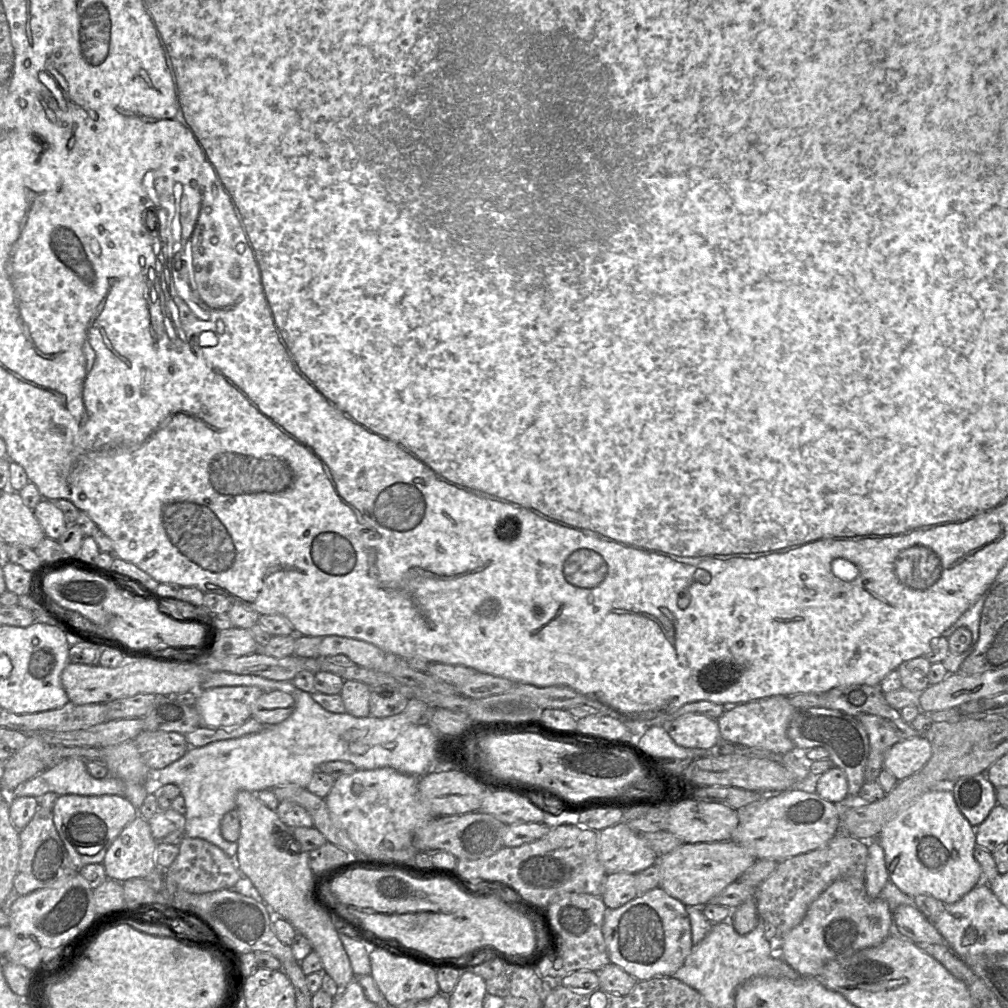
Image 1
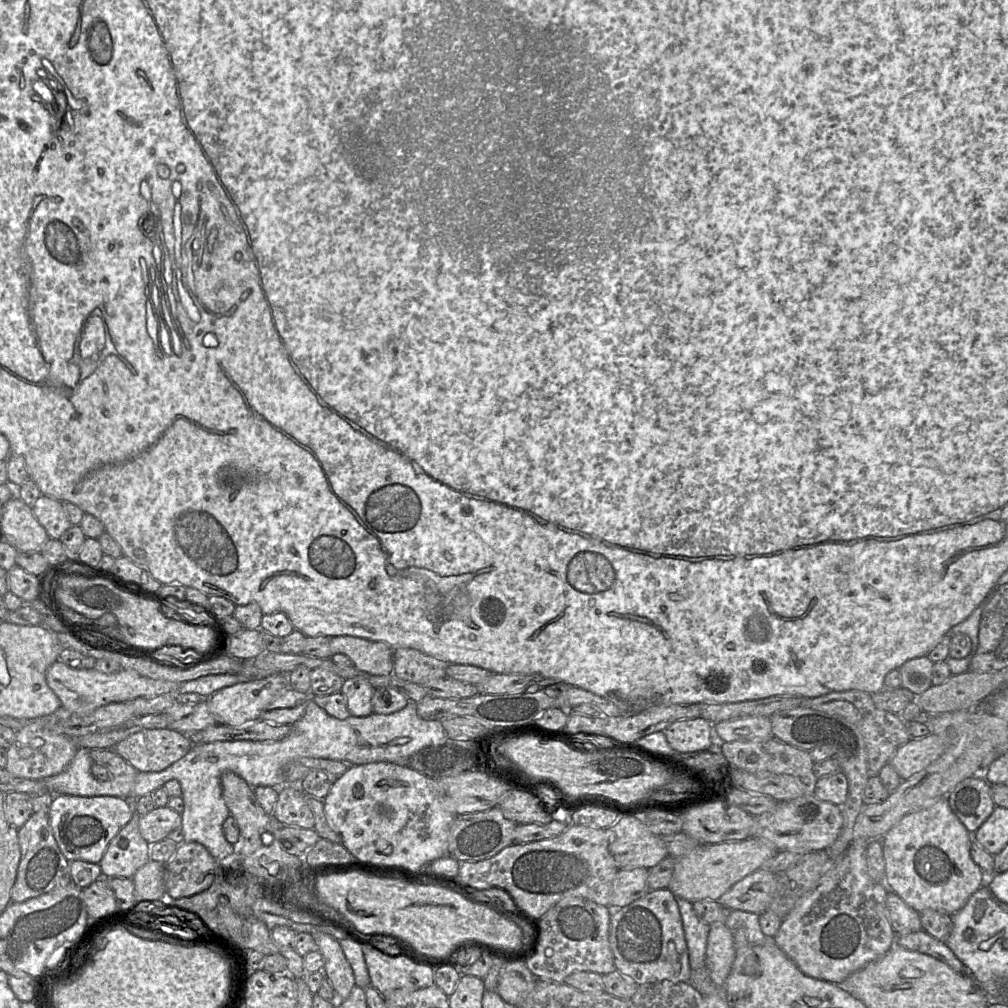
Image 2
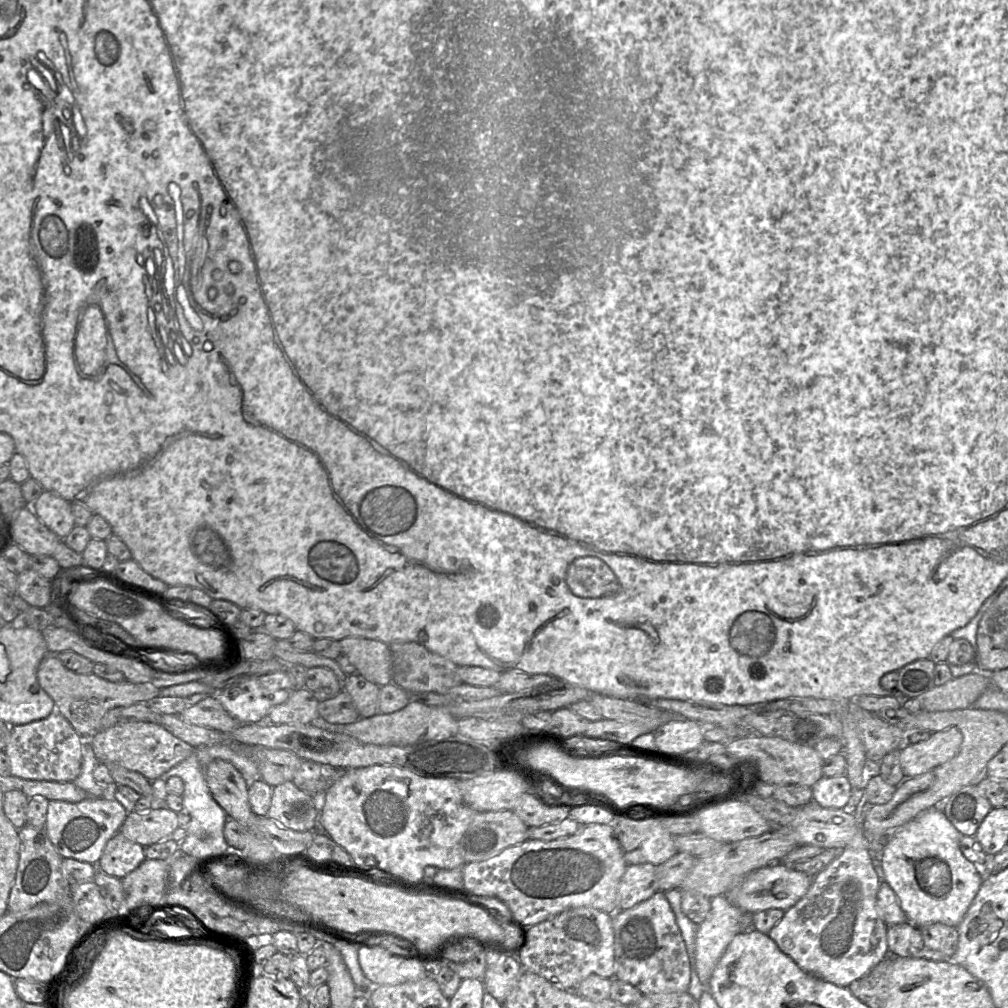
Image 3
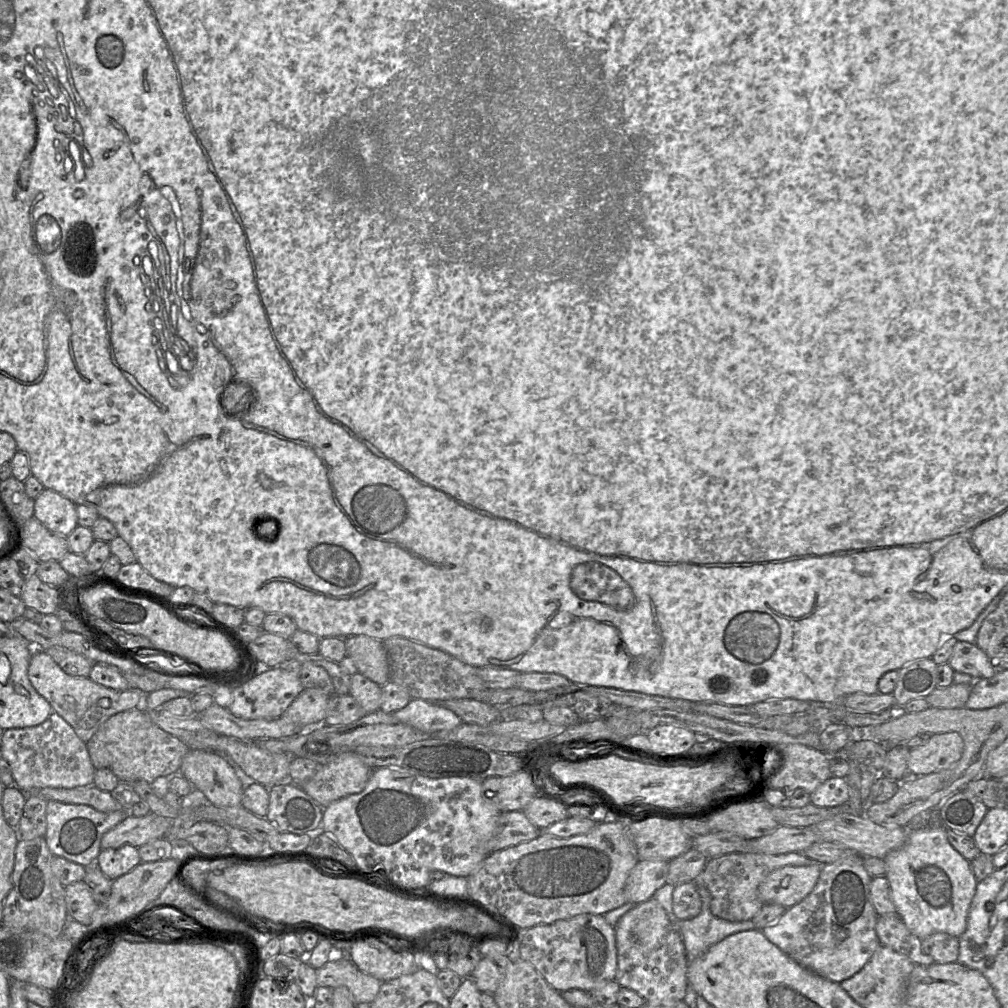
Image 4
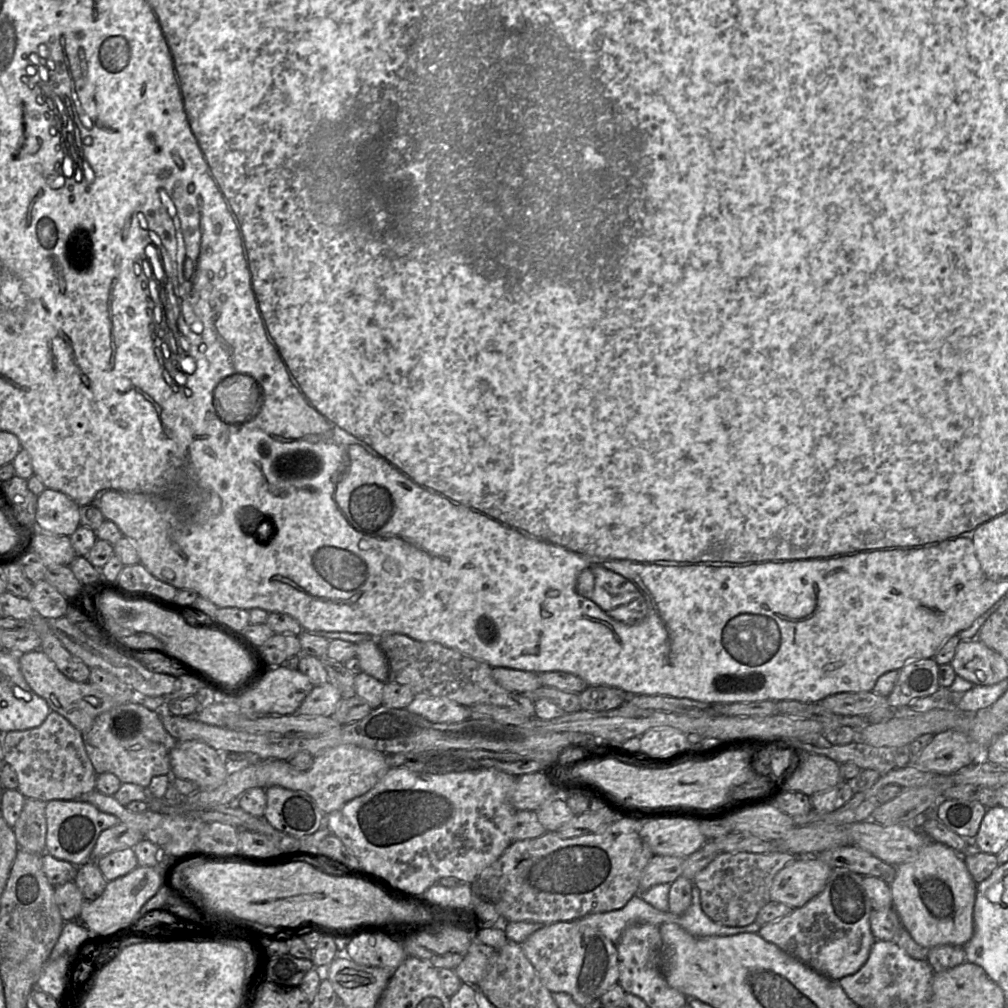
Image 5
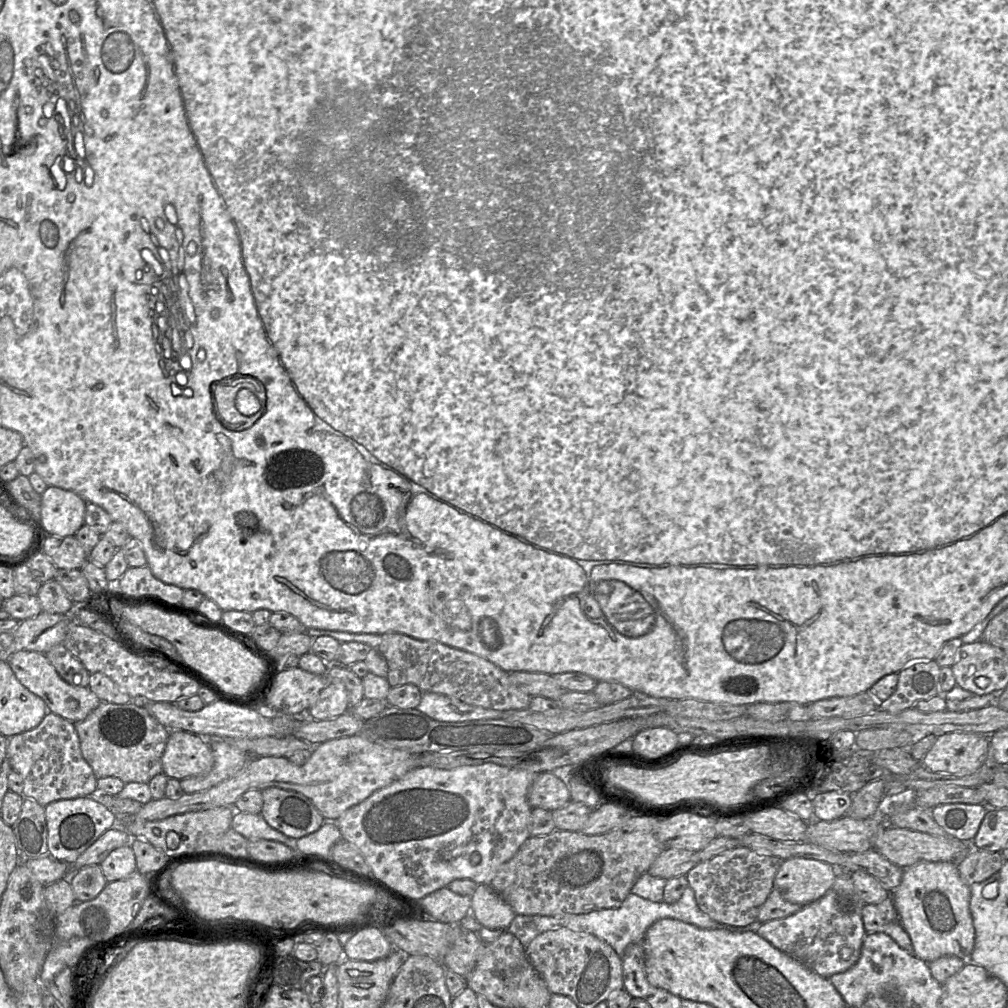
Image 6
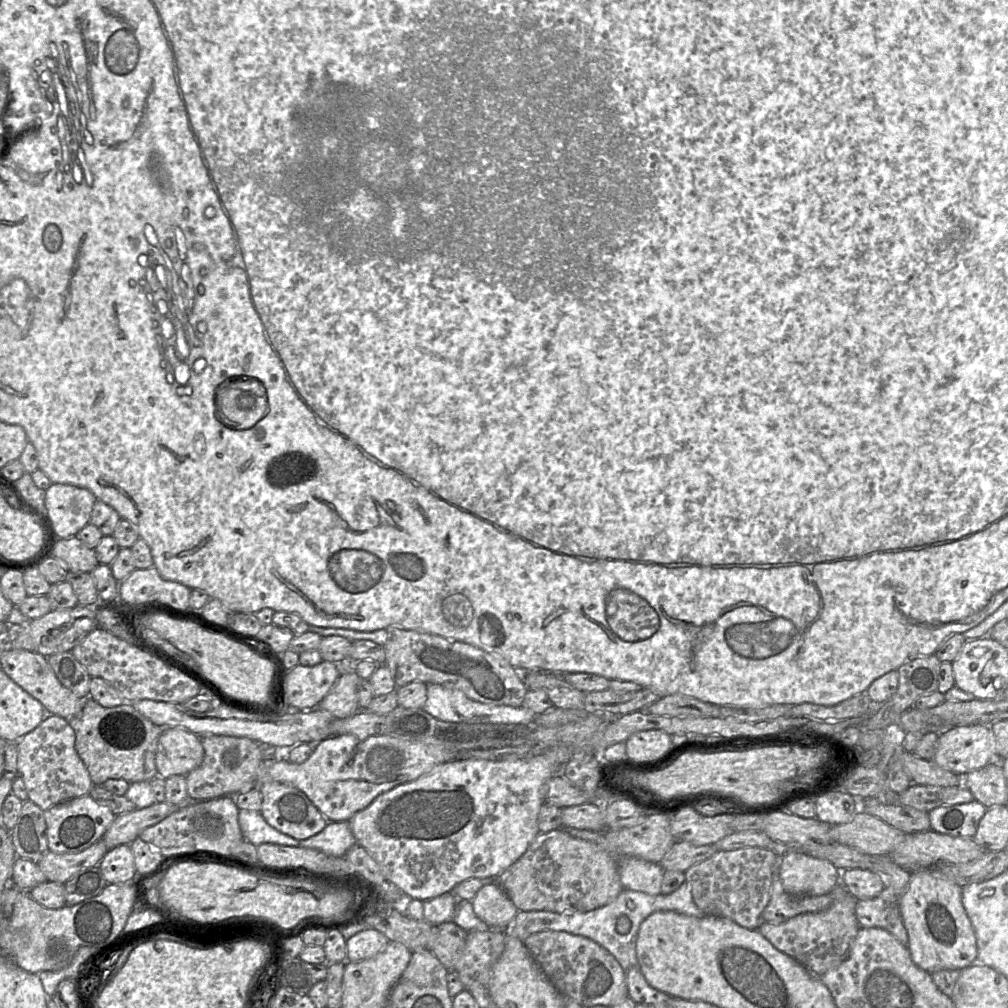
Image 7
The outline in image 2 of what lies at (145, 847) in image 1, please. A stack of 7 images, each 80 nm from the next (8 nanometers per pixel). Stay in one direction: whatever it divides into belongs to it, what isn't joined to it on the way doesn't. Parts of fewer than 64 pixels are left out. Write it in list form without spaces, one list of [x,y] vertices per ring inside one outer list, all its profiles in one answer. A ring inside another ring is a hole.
[[[134,813],[109,843],[99,862],[103,877],[132,878],[138,869],[151,860],[151,845],[140,834],[139,818],[140,815]]]

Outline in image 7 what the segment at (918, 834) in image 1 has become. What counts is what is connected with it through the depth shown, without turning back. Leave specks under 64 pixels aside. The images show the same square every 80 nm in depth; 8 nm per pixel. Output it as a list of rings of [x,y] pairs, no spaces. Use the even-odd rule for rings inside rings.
[[[920,868],[911,873],[905,891],[899,896],[899,909],[908,935],[907,949],[913,962],[931,973],[958,969],[976,962],[976,936],[962,904],[962,887],[936,868]]]

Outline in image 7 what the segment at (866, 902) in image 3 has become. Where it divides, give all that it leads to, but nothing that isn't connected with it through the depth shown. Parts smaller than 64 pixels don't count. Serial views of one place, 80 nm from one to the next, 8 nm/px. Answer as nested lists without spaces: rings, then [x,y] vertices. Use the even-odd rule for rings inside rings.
[[[839,883],[830,892],[833,904],[818,913],[799,914],[784,923],[771,924],[761,920],[758,931],[780,952],[802,964],[813,975],[821,977],[845,961],[860,928],[855,914],[857,899]]]

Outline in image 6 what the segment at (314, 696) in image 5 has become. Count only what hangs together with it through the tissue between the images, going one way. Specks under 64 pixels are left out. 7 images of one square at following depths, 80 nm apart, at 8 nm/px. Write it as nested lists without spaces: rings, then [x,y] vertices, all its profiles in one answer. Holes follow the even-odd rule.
[[[329,679],[314,705],[307,711],[310,719],[318,721],[336,718],[350,710],[345,685],[339,679]]]

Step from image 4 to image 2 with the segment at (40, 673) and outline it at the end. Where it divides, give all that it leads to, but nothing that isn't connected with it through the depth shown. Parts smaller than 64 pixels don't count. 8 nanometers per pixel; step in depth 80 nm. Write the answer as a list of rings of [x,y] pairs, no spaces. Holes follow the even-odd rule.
[[[60,660],[49,666],[46,681],[50,689],[61,701],[62,707],[78,714],[90,714],[99,707],[134,700],[136,698],[153,698],[165,693],[175,693],[180,683],[155,680],[141,676],[134,670],[120,670],[106,674],[93,669],[74,669]]]

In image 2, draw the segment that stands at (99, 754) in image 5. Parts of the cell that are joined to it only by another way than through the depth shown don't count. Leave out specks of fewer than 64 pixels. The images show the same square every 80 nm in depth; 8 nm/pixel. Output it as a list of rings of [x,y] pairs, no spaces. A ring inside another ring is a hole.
[[[170,728],[143,729],[115,745],[113,750],[141,772],[160,772],[192,748],[187,734]]]

